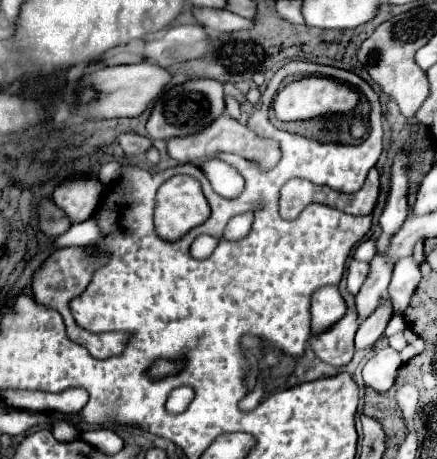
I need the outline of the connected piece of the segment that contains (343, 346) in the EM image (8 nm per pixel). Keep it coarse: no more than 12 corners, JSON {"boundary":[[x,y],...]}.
{"boundary":[[347,311],[309,349],[325,363],[347,365],[355,353],[359,317]]}

